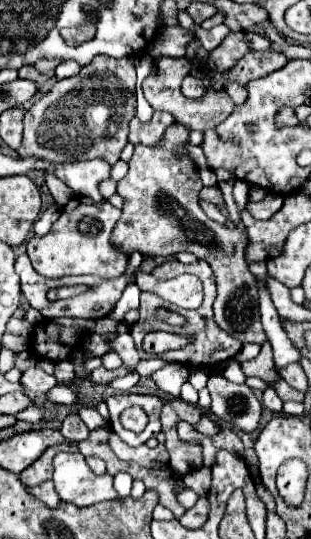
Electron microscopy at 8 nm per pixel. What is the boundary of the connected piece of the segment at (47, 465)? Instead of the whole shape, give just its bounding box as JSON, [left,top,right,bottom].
[19,444,67,486]

